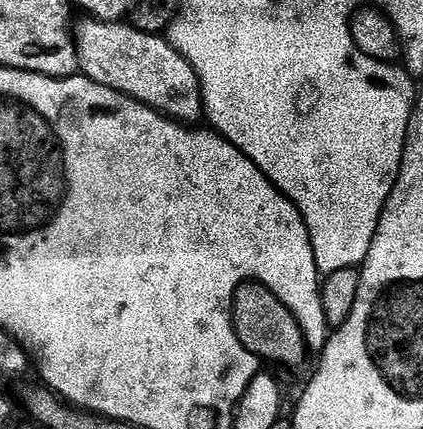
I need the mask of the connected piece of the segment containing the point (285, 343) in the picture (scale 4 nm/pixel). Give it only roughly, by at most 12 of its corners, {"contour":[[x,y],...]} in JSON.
{"contour":[[266,286],[233,293],[233,330],[262,363],[301,366],[300,321]]}

